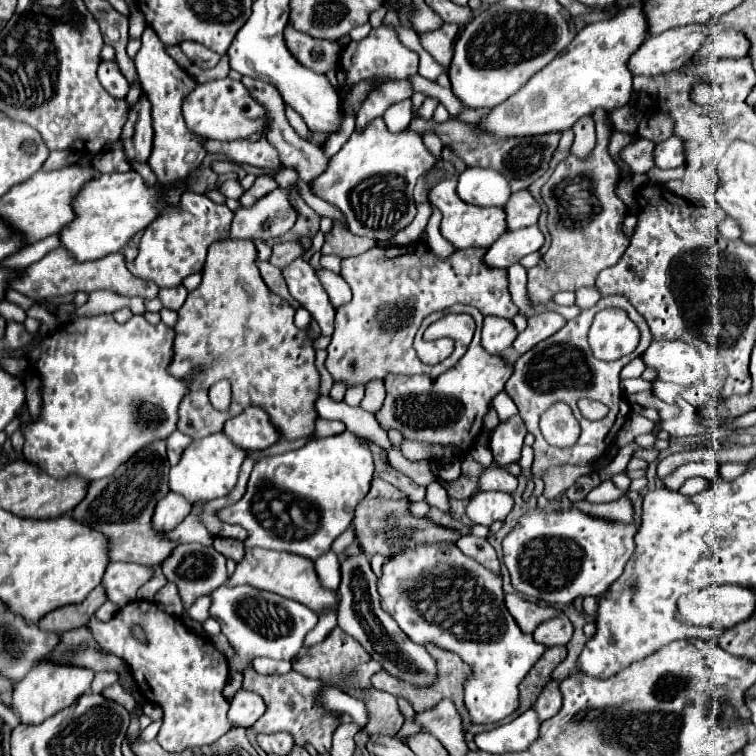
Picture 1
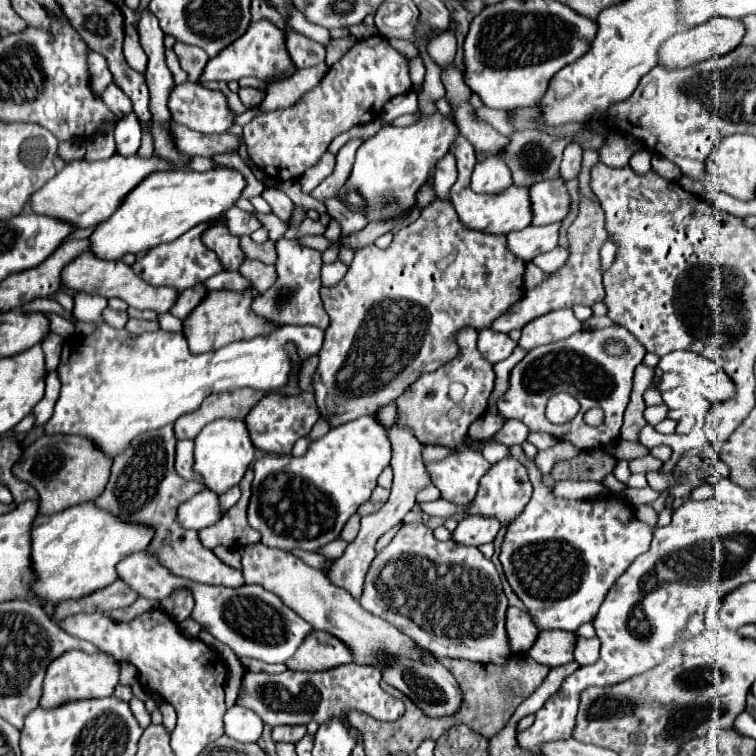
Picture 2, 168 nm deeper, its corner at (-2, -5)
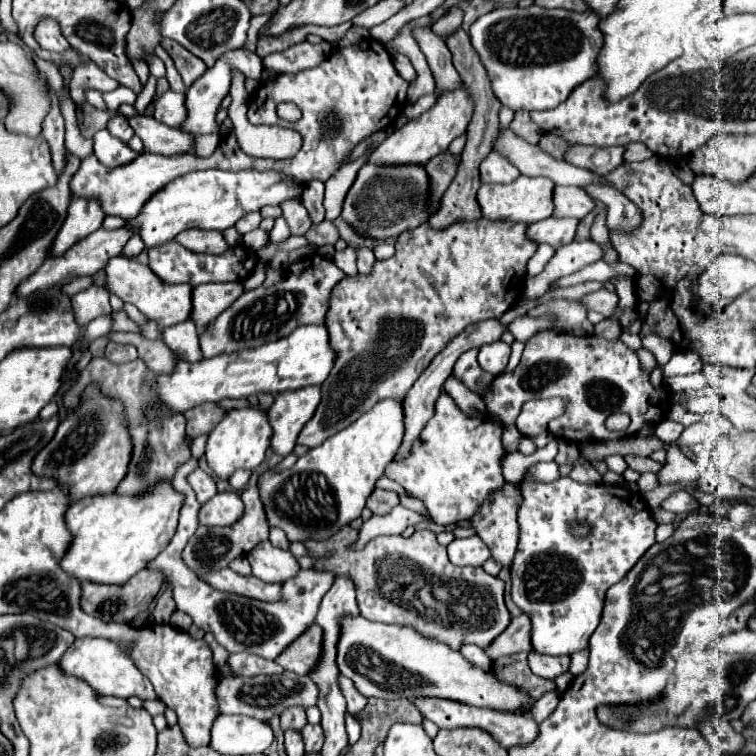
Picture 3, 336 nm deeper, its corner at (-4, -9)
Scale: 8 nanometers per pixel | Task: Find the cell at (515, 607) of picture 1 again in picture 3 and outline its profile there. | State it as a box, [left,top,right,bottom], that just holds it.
[485,613,531,659]

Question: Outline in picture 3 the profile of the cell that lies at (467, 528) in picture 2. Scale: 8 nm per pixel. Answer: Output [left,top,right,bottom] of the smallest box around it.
[447,535,491,567]

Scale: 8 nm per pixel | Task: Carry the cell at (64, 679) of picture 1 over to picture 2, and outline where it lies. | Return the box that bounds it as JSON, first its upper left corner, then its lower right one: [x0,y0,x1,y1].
[41,651,119,709]

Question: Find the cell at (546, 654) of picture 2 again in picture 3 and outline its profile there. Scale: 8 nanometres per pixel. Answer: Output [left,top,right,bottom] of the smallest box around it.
[529,653,571,679]

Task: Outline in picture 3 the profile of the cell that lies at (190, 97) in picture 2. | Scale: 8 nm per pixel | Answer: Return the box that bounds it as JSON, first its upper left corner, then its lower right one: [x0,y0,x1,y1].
[155,91,187,127]

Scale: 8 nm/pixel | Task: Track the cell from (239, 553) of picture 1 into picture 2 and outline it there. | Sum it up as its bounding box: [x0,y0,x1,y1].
[213,547,241,569]

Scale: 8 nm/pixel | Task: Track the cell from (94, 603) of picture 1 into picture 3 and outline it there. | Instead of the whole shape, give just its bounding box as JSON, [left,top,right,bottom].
[79,571,161,623]

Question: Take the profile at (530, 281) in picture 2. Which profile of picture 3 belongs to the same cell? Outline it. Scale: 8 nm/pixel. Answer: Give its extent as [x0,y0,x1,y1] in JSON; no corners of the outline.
[553,261,633,289]

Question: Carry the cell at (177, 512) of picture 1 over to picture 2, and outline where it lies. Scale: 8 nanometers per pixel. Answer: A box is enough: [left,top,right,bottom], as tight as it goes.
[177,487,223,529]

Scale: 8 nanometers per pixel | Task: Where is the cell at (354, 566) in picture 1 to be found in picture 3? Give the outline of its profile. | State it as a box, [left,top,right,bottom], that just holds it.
[413,697,537,749]

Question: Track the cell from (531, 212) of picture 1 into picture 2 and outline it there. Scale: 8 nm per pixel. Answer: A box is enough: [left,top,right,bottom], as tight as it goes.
[531,177,571,225]

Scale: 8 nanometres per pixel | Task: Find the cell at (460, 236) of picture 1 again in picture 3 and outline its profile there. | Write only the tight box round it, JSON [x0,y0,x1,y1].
[477,175,553,223]

